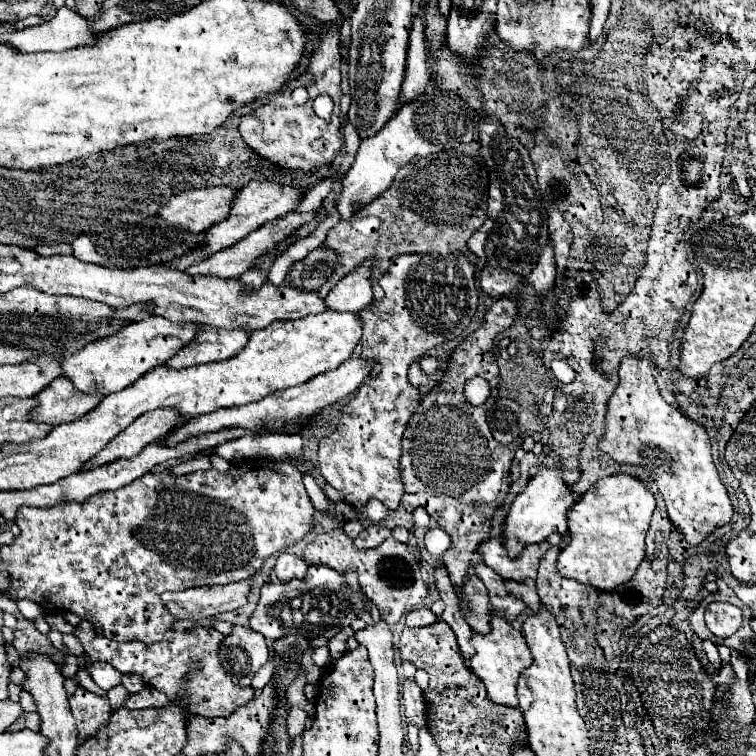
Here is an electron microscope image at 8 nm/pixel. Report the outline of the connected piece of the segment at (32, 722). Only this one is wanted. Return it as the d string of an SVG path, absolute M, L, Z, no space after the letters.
M22 712L20 720L12 722L10 728L6 728L6 732L16 732L16 730L30 729L38 732L40 730L40 717L38 713Z

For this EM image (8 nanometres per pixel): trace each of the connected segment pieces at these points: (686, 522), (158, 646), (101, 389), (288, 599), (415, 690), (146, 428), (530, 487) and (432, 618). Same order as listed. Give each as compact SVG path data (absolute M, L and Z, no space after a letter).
M624 356L618 376L620 382L614 396L608 398L604 434L598 440L598 448L618 464L642 466L656 482L666 502L668 518L684 532L686 540L696 546L732 518L728 492L712 462L708 432L702 424L684 416L678 406L662 398L652 378L652 362L648 358Z
M82 620L78 624L76 636L82 642L84 652L92 660L108 662L122 674L134 674L134 672L140 674L146 684L158 688L170 700L180 698L182 692L188 690L190 692L188 710L196 716L204 716L204 718L230 716L236 708L248 704L254 696L252 688L234 686L230 676L222 668L218 660L218 646L224 636L212 628L200 626L186 632L170 630L170 634L166 634L164 640L154 644L144 644L144 642L114 642L108 638L100 638L94 634L94 626L88 620Z
M152 316L142 322L134 322L124 326L120 332L100 338L96 342L86 344L78 352L64 356L62 372L72 382L72 386L84 394L108 396L124 390L132 382L136 382L150 368L164 364L174 356L182 346L186 346L196 334L196 324L176 324L162 316Z
M318 564L310 566L308 574L302 580L266 582L260 588L258 606L250 616L250 628L272 642L288 634L300 634L304 638L332 638L342 626L350 626L350 622L358 616L360 610L368 610L362 600L362 594L352 592L342 574Z
M404 680L402 684L402 704L404 704L404 720L408 724L416 724L418 728L426 726L426 702L422 690L414 680Z
M156 410L156 412L146 412L144 416L140 416L140 420L134 420L124 432L120 432L120 436L116 436L114 440L110 440L108 442L108 446L106 448L102 448L88 464L84 464L84 468L80 468L80 470L86 470L86 468L96 468L96 466L102 466L102 464L108 464L108 462L112 462L112 460L118 460L118 458L132 458L132 456L136 456L144 446L148 446L150 442L154 442L154 440L160 440L174 424L176 424L176 420L180 418L180 414L176 412L176 410Z
M540 470L528 484L526 488L514 498L506 518L504 518L504 528L502 528L502 538L504 546L508 550L510 558L520 556L520 552L528 544L536 544L546 540L550 534L566 534L568 524L566 524L566 512L574 504L574 494L570 488L564 484L562 476L554 470Z
M420 608L420 610L408 612L408 616L406 616L406 626L410 626L410 628L420 628L420 626L428 626L428 624L432 624L432 622L436 622L436 620L438 620L438 616L436 616L432 610Z

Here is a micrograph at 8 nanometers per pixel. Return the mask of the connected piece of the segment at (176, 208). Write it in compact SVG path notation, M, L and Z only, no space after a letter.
M224 186L184 190L160 206L158 214L166 224L198 234L222 220L230 210L232 200L234 192Z

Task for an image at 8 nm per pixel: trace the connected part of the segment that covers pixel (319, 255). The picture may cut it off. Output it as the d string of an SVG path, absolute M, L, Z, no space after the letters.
M320 244L304 260L298 260L292 264L292 268L288 272L288 276L290 276L288 284L302 292L316 292L332 276L334 264L336 264L336 252L332 252L332 248L326 248L324 244Z

